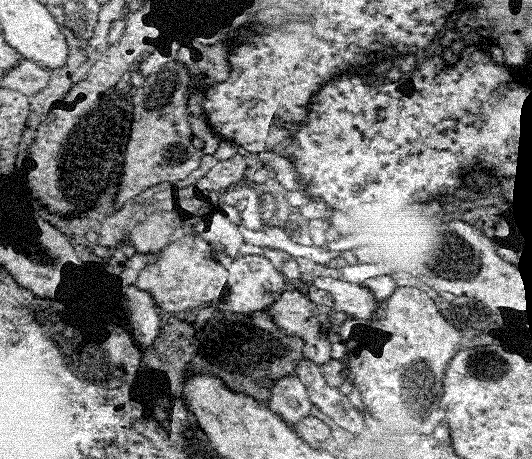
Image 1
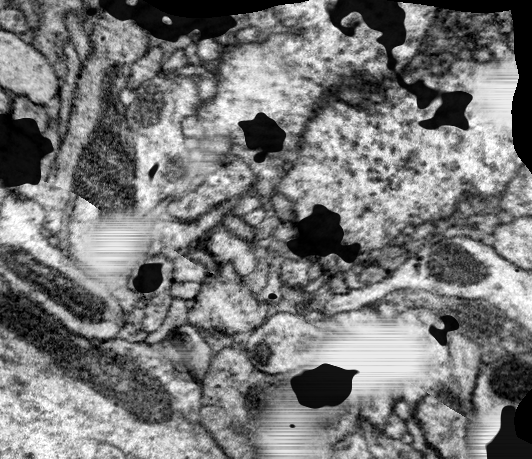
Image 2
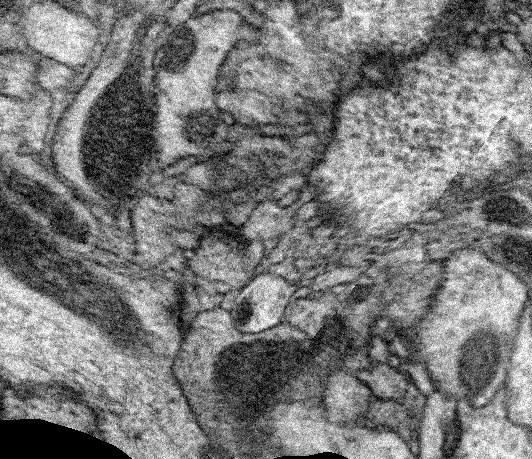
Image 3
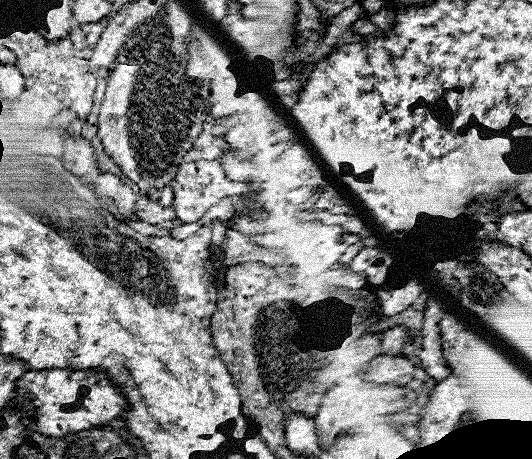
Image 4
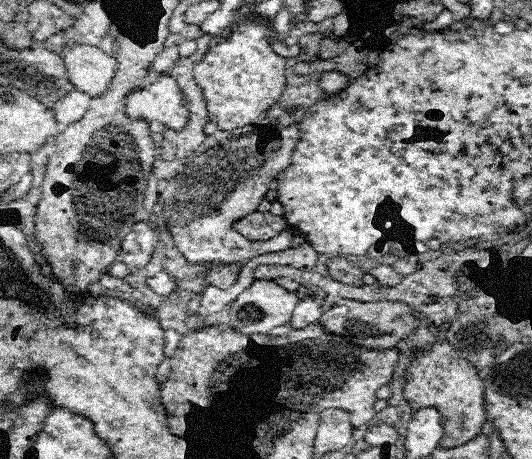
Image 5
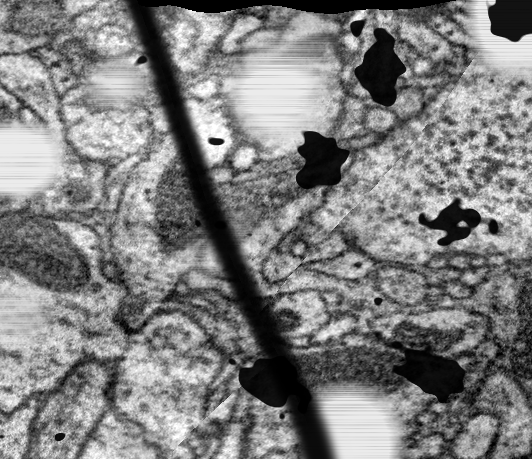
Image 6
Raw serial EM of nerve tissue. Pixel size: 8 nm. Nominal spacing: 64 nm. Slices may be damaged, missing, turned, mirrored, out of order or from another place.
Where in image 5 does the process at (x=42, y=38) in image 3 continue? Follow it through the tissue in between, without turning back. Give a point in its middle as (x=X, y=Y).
(x=90, y=70)

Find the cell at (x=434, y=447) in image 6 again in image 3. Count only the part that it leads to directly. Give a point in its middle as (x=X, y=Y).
(x=384, y=381)

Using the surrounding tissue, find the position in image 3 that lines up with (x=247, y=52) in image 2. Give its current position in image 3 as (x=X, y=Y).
(x=283, y=6)

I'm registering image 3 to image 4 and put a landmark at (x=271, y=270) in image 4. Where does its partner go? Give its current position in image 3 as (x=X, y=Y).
(x=229, y=316)

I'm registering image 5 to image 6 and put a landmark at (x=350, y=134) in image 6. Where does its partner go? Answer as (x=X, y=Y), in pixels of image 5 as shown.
(x=301, y=97)

